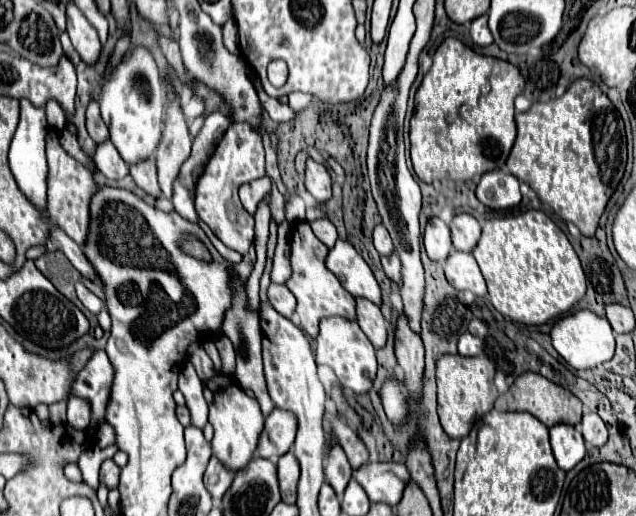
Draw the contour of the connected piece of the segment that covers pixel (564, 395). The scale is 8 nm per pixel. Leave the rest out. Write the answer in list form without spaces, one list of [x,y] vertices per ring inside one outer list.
[[[524,372],[522,376],[518,376],[514,380],[514,384],[510,386],[510,390],[498,398],[496,410],[530,412],[548,428],[552,428],[554,424],[560,424],[560,422],[566,422],[570,426],[578,426],[582,420],[582,402],[572,392],[568,392],[566,388],[562,388],[562,386],[558,386],[558,384],[550,382],[548,378],[534,374],[534,372]]]

